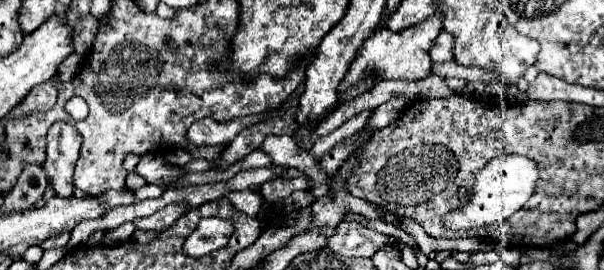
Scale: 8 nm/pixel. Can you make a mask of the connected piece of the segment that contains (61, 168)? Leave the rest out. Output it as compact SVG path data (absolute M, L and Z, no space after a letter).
M54 123L48 129L48 145L46 145L46 177L52 183L56 195L72 197L72 171L80 151L80 135L74 125Z

